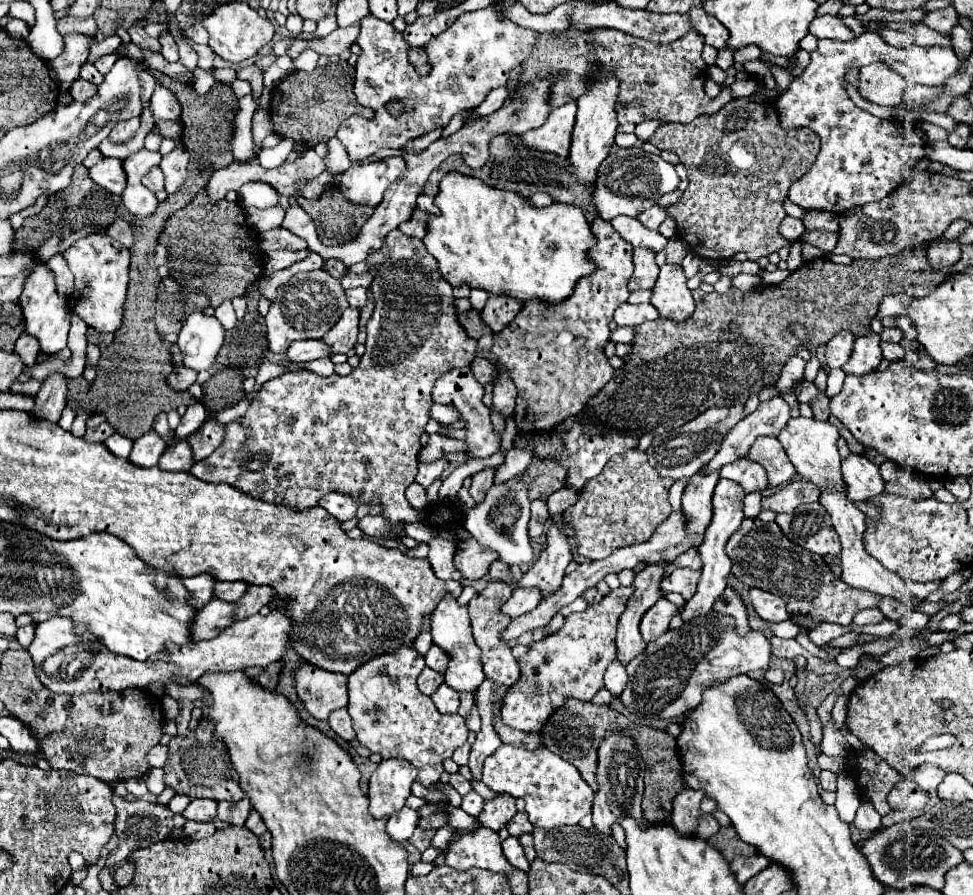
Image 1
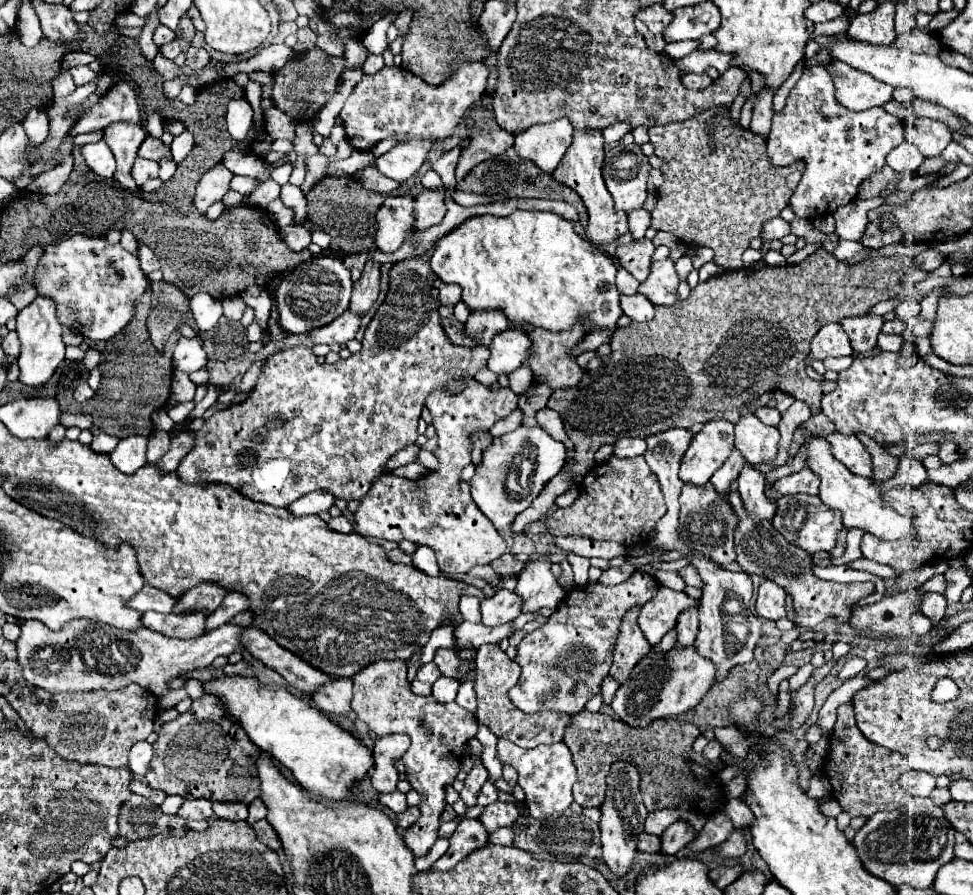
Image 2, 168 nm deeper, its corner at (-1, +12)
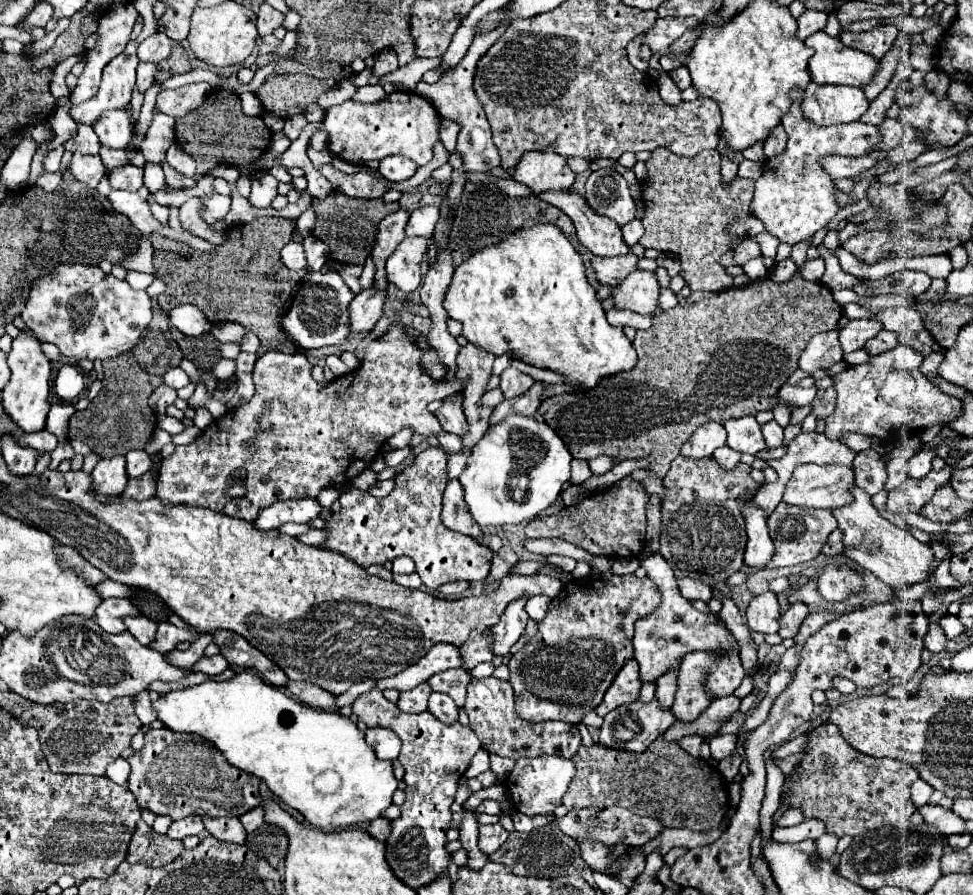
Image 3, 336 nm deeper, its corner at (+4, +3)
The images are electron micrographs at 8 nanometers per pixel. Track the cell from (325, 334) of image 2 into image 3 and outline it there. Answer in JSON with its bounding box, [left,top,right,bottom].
[349,287,385,333]

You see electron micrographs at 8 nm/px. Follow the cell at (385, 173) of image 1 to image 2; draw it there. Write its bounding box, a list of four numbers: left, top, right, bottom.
[376,140,432,182]

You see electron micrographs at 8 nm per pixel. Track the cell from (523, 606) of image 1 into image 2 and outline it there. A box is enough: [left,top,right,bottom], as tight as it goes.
[480,590,522,626]

